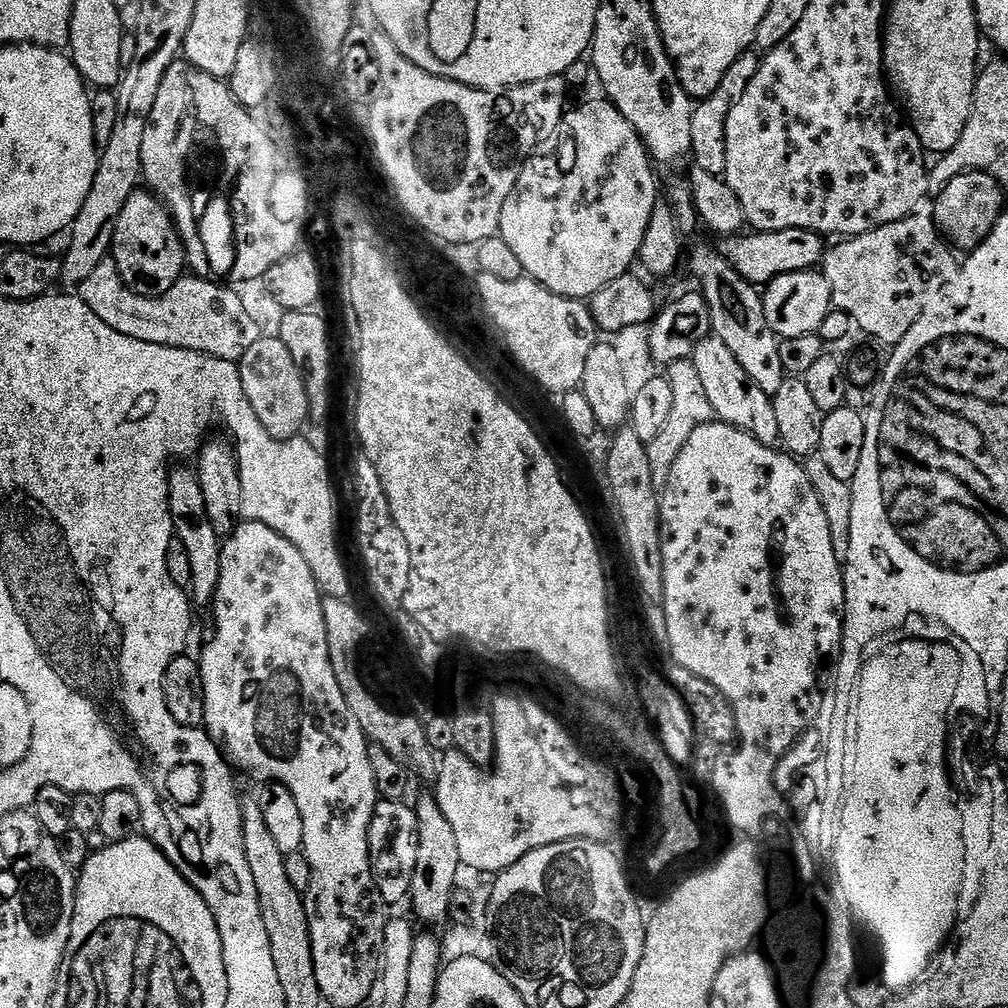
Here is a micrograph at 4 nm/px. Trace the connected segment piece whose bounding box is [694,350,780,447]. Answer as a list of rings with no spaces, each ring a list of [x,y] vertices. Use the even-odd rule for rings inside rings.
[[[697,351],[694,363],[700,370],[702,386],[708,400],[710,400],[713,413],[723,422],[741,428],[751,433],[756,440],[768,447],[775,447],[779,443],[780,431],[778,420],[774,415],[771,397],[766,395],[760,387],[753,385],[748,376],[741,372],[740,364],[733,356],[725,355],[724,360],[712,356],[708,360],[706,353]]]

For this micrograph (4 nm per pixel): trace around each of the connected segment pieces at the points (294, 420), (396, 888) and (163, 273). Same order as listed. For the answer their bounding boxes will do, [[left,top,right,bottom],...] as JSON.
[[238,338,310,442],[368,799,420,905],[111,190,186,296]]

